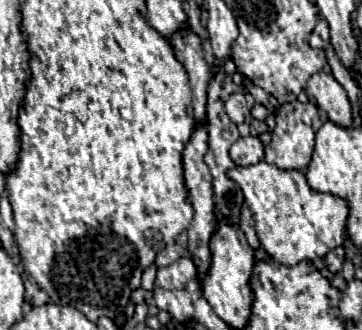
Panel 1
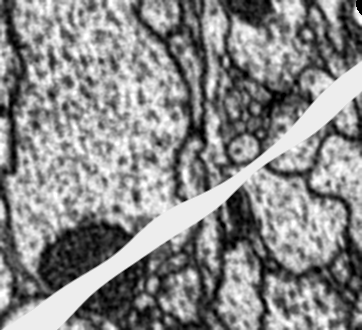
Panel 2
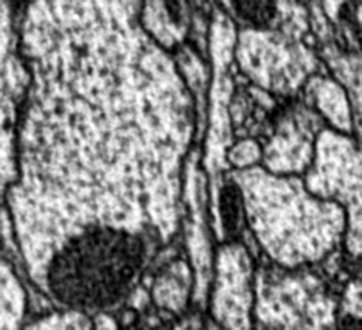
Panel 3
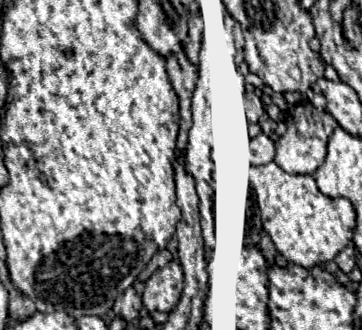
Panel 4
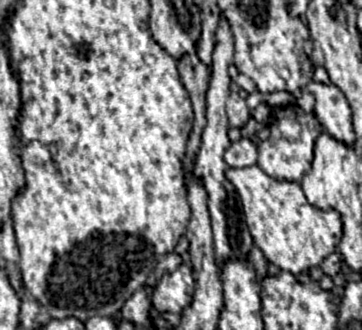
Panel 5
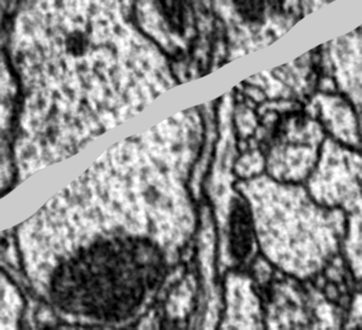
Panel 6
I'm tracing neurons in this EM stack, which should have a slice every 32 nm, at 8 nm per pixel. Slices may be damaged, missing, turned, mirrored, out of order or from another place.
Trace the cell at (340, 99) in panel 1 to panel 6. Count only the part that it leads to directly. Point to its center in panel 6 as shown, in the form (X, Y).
(334, 112)

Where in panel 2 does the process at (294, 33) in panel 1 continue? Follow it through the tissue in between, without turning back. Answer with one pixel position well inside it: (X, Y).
(265, 8)

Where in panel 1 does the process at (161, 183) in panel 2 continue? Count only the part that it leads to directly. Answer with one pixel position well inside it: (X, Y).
(99, 191)

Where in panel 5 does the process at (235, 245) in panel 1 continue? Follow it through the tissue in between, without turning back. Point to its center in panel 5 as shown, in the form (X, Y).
(241, 323)

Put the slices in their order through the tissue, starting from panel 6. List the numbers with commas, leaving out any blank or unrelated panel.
6, 5, 4, 3, 2, 1

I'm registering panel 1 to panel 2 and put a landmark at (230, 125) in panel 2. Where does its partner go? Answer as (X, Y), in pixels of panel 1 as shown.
(232, 127)

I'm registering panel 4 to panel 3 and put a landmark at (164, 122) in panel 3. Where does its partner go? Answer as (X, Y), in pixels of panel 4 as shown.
(149, 122)

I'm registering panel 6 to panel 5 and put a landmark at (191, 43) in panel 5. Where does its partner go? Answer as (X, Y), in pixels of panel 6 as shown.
(182, 38)

